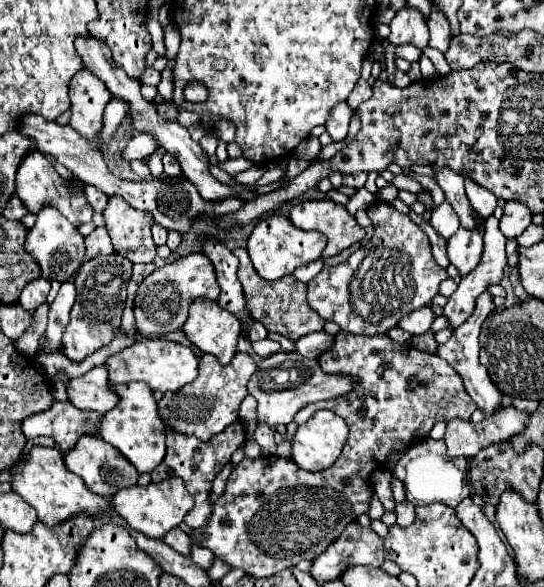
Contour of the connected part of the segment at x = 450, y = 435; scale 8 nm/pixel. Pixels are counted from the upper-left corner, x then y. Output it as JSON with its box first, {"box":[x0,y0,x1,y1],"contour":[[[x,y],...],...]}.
{"box":[446,407,528,459],"contour":[[[502,407],[494,417],[484,419],[480,423],[470,423],[462,419],[452,419],[446,425],[446,455],[450,459],[466,457],[472,459],[482,451],[484,447],[490,447],[494,443],[510,441],[510,437],[524,431],[528,423],[528,413],[518,411],[516,407]]]}

